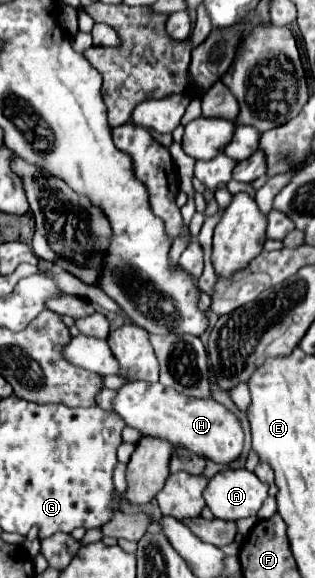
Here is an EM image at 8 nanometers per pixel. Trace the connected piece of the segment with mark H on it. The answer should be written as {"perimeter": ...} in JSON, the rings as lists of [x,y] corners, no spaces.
{"perimeter":[[[125,383],[113,397],[113,411],[119,413],[129,427],[139,429],[141,435],[165,439],[171,445],[185,447],[215,463],[231,463],[243,449],[243,429],[231,411],[213,399],[185,397],[161,383]]]}

